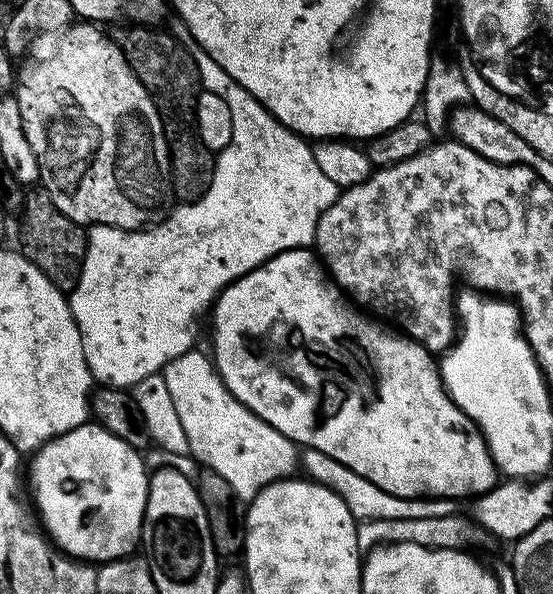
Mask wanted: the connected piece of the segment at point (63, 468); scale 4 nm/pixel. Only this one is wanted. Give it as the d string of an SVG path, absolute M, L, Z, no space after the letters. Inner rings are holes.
M83 426L74 434L58 436L46 443L31 457L32 496L36 499L35 511L39 523L53 544L61 552L81 562L107 562L131 556L137 551L142 540L144 511L148 497L148 478L145 461L137 449L130 448L111 432L99 427ZM99 472L112 472L114 477L100 476Z

